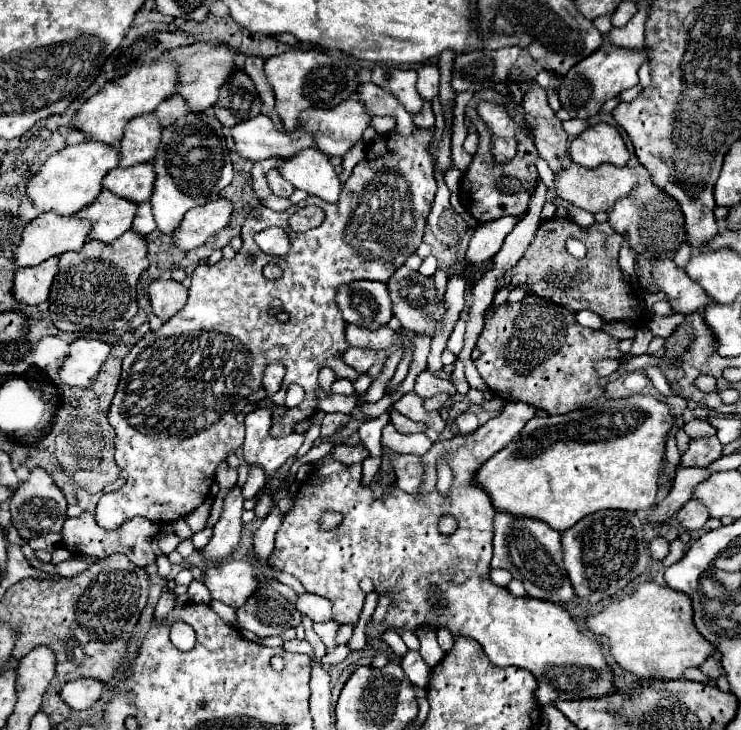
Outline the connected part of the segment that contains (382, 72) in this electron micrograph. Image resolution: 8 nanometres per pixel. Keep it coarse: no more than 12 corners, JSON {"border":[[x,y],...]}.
{"border":[[375,65],[371,81],[389,89],[411,115],[423,101],[413,69]]}

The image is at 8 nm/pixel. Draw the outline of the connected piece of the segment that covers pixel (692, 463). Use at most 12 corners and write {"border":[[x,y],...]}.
{"border":[[695,439],[681,457],[681,467],[707,467],[719,459],[723,445]]}

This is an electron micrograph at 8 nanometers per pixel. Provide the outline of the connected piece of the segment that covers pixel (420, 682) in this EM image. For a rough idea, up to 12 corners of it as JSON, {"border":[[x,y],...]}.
{"border":[[407,651],[399,659],[415,687],[427,685],[431,667],[419,651]]}

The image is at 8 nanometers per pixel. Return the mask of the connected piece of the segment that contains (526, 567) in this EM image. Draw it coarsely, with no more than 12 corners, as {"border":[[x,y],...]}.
{"border":[[497,511],[491,567],[527,595],[575,597],[561,535],[539,519]]}

